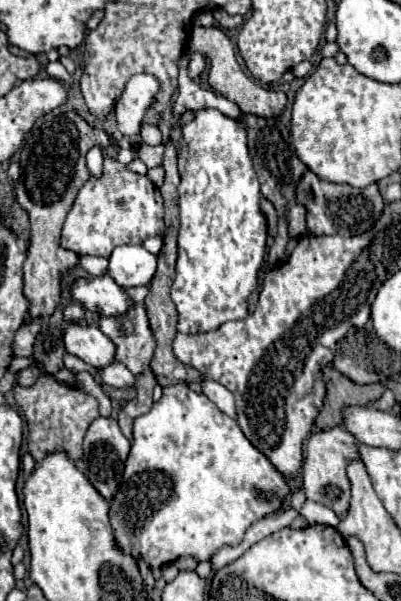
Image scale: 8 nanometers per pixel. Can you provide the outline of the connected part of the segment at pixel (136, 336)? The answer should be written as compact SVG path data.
M142 302L134 304L122 316L102 316L100 330L114 342L116 346L116 362L126 364L130 372L136 376L146 376L150 370L150 360L154 356L156 340L152 336L146 308Z

